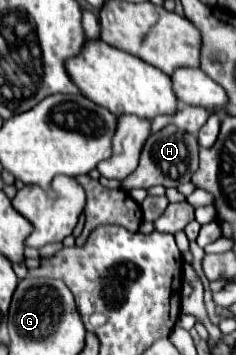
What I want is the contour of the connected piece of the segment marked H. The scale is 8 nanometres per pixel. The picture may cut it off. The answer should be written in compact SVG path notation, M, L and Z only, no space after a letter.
M173 124L165 126L163 130L159 130L157 134L151 134L141 150L141 160L135 172L131 172L131 176L127 176L121 186L129 192L133 188L151 188L151 186L179 186L181 178L183 182L189 182L193 172L197 170L197 152L199 152L199 144L197 138L193 134L181 132L179 128L175 128Z

